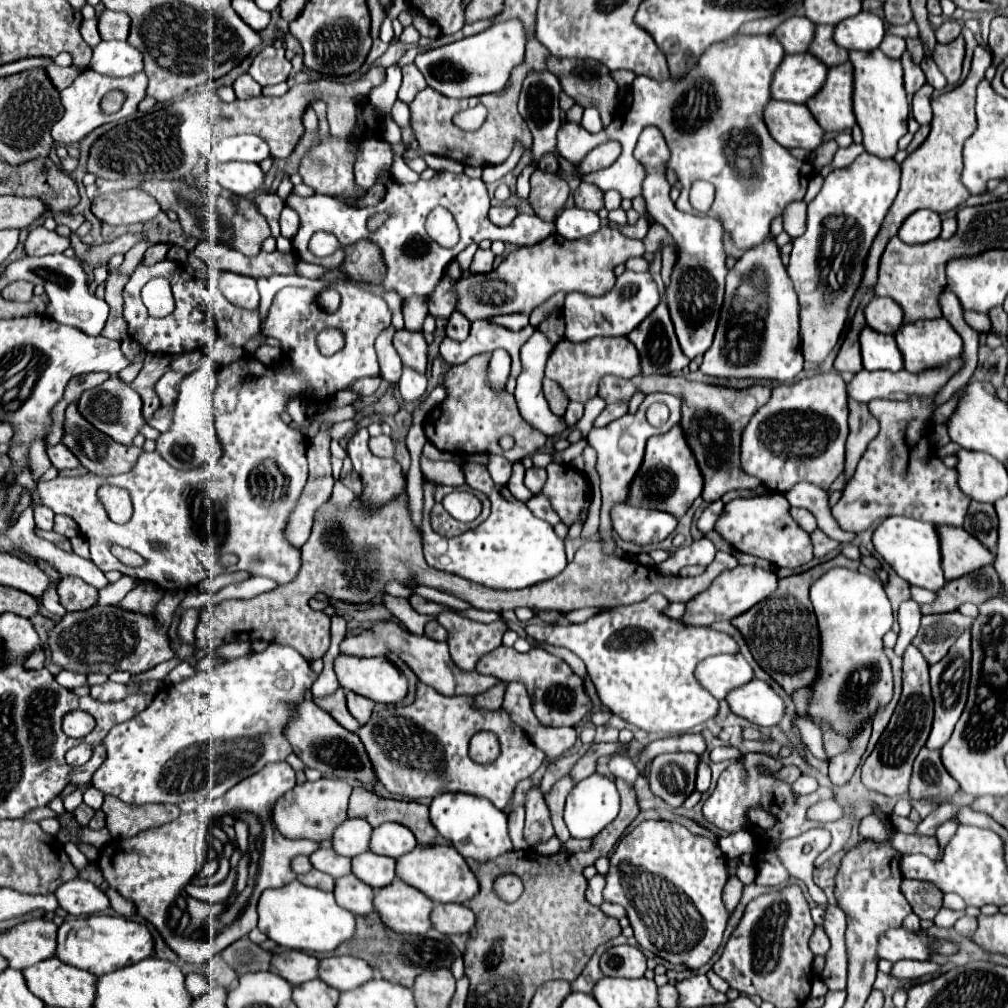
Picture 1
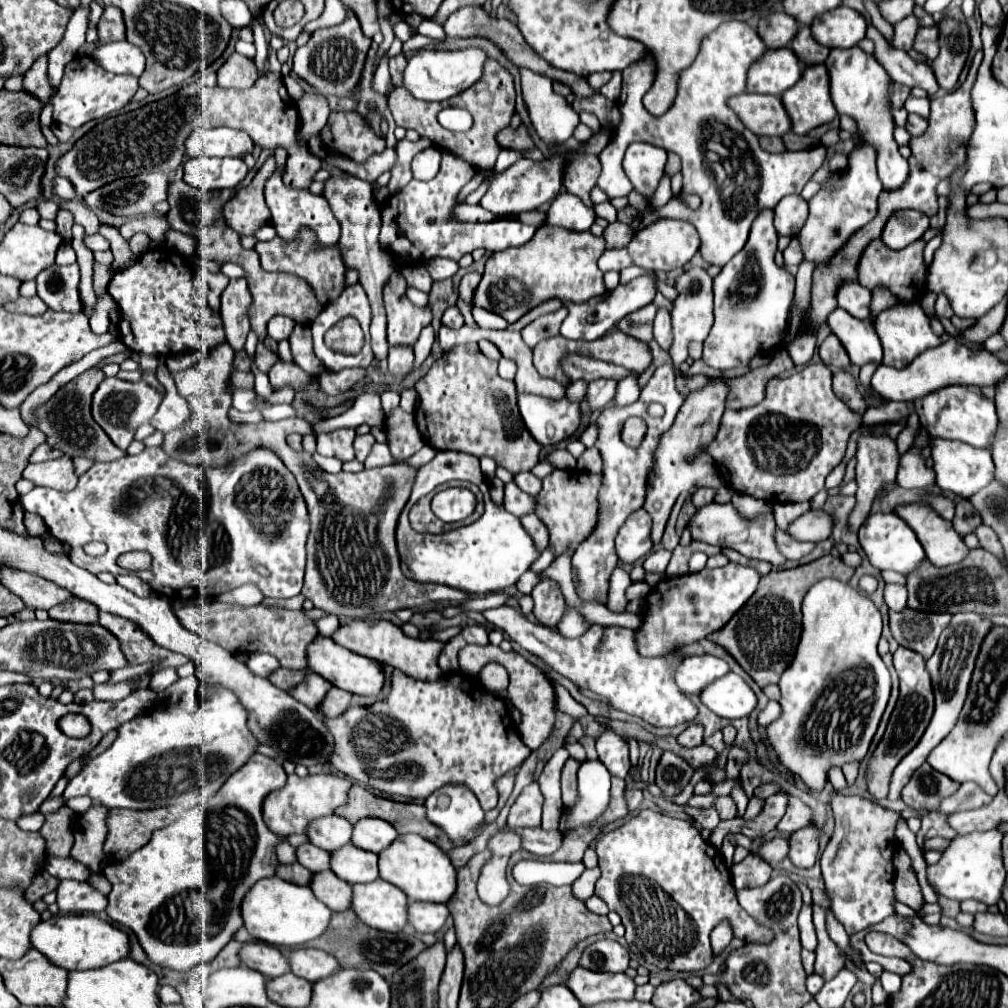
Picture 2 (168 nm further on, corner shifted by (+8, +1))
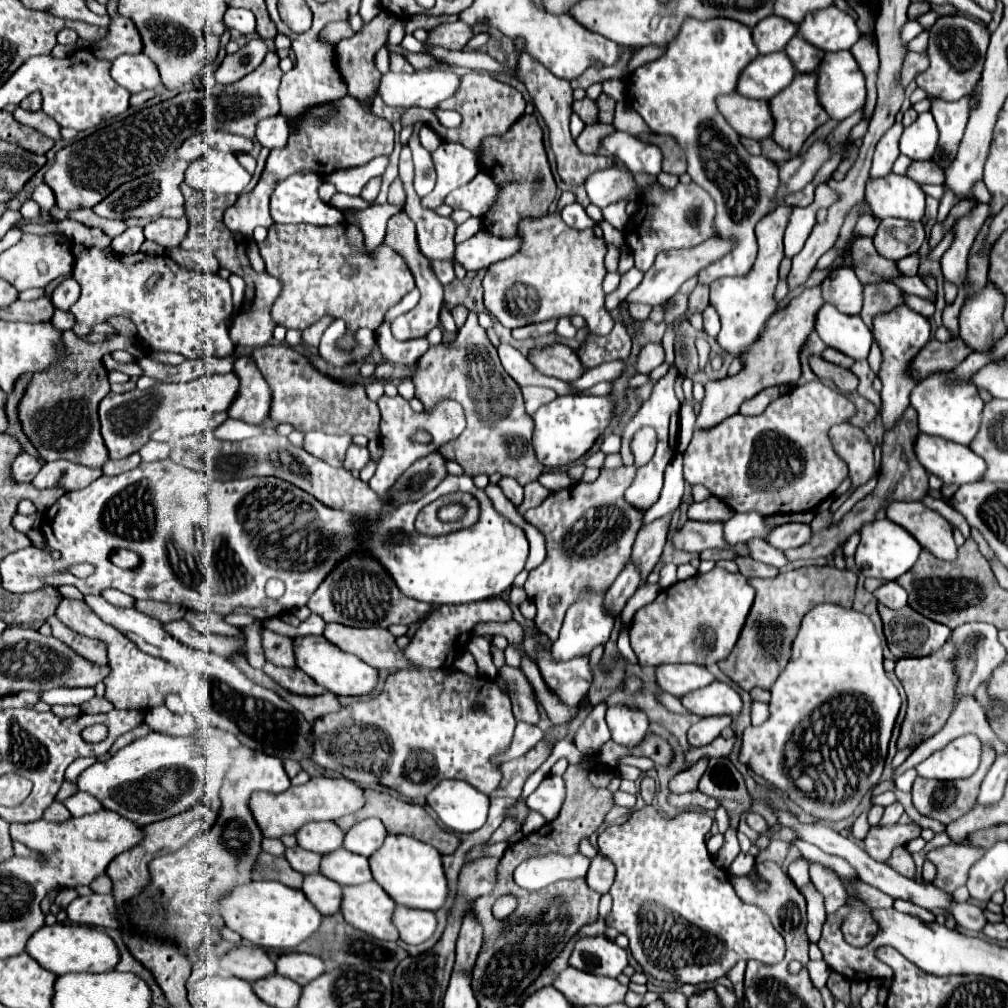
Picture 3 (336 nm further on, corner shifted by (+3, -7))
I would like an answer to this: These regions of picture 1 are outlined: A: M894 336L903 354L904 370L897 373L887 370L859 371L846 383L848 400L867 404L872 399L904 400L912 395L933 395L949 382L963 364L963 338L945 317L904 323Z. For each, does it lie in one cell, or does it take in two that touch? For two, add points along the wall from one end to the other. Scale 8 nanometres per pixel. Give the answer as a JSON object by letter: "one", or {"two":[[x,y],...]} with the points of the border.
{"A":{"two":[[961,358],[952,359],[944,367],[928,368],[918,372],[904,370]]}}

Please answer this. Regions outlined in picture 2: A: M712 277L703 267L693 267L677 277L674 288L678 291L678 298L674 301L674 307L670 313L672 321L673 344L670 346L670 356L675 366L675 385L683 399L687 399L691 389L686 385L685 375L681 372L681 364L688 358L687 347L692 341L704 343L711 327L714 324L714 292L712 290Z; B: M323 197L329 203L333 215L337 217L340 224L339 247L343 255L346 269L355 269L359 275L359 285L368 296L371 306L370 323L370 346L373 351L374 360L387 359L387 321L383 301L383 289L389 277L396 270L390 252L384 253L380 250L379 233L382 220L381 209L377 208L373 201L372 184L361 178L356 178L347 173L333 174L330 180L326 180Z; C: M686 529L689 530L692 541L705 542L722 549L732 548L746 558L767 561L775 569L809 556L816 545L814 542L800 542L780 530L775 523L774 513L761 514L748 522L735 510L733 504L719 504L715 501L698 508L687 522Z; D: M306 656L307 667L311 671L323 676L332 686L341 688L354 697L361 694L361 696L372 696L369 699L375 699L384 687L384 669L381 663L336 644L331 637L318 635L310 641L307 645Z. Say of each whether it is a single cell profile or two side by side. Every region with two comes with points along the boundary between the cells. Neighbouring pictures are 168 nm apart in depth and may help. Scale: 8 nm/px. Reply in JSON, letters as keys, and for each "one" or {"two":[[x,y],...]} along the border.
{"A":"one","B":"one","C":{"two":[[777,527],[774,530],[773,538],[776,547],[784,555],[787,562]]},"D":"one"}

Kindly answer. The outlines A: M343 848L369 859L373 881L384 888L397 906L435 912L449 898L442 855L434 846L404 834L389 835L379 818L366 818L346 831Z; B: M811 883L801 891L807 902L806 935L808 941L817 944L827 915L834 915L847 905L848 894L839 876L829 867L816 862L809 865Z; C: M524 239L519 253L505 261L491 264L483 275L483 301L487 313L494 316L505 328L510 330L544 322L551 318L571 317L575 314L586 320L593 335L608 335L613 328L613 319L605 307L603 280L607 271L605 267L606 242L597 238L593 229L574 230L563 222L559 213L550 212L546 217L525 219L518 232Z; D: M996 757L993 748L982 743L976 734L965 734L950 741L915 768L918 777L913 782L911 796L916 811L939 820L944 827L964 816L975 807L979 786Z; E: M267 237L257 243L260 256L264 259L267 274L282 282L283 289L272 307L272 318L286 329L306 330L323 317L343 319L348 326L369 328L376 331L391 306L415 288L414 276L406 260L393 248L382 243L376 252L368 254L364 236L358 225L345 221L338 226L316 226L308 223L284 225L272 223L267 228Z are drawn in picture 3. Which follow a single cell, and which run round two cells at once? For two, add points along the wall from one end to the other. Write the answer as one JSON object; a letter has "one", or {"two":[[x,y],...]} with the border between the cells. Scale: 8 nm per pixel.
{"A":{"two":[[389,835],[381,846],[368,858]]},"B":{"two":[[812,883],[823,899],[824,910],[827,914]]},"C":"one","D":{"two":[[983,743],[980,764],[977,770],[968,777],[951,780],[918,777]]},"E":"one"}

